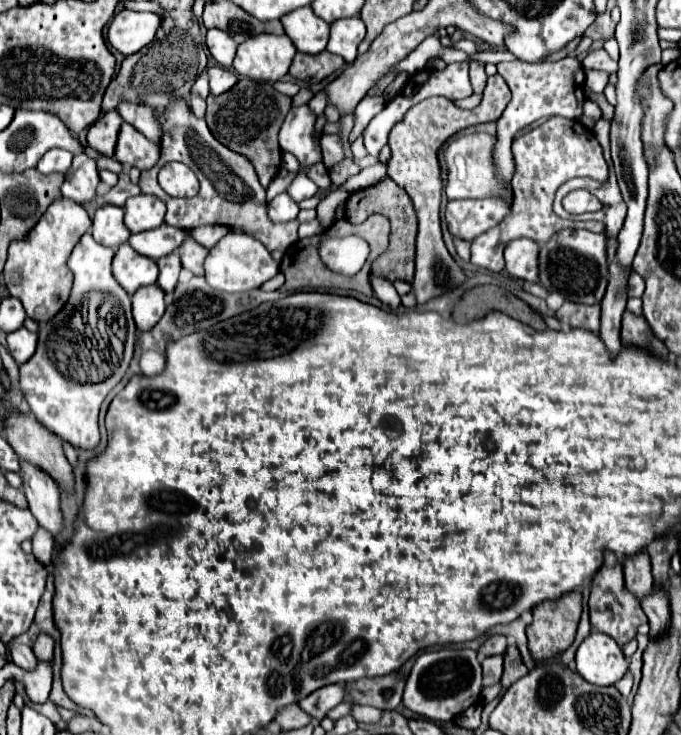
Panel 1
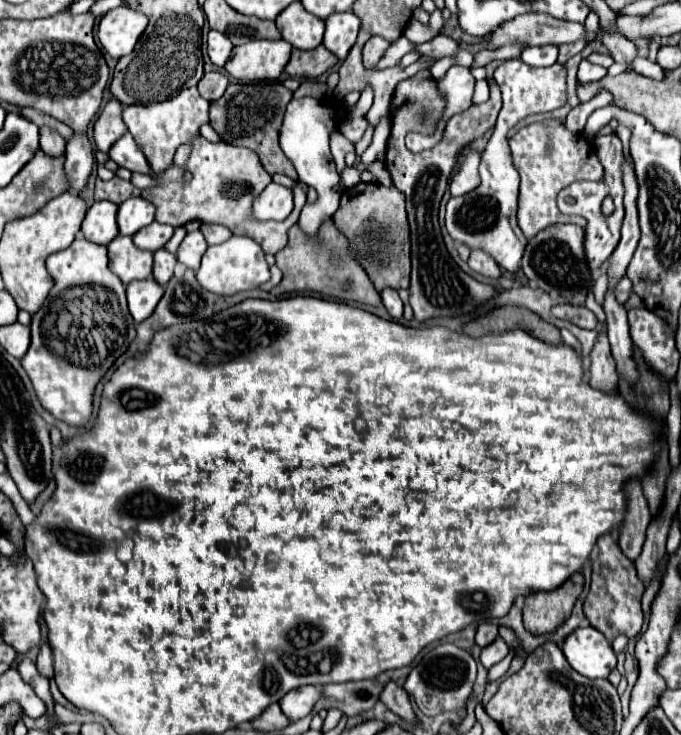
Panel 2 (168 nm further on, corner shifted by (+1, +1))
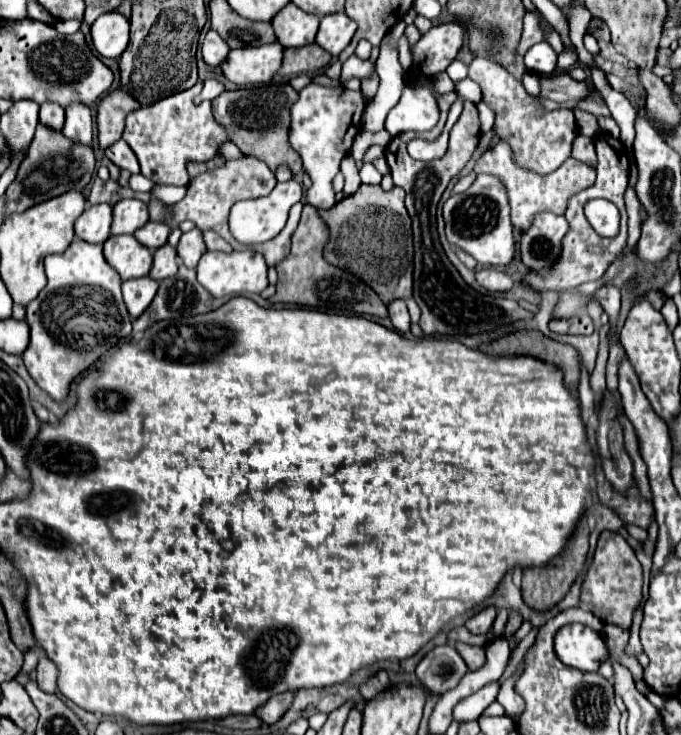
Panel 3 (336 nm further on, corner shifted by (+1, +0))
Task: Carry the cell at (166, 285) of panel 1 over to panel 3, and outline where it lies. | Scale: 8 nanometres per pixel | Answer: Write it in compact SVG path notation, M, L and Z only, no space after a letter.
M162 245L160 249L154 251L154 263L150 269L150 277L156 281L162 281L166 277L172 277L178 271L178 261L176 261L176 249L172 245Z

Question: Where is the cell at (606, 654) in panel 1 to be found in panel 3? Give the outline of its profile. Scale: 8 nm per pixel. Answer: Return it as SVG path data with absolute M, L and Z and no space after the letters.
M580 623L564 625L558 631L554 637L554 649L564 665L584 673L598 671L600 663L608 659L602 635Z

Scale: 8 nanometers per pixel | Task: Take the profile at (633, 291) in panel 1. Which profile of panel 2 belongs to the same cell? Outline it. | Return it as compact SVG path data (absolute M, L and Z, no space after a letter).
M624 276L624 278L616 284L616 288L614 288L614 296L616 296L616 300L618 300L620 304L624 304L624 302L628 300L630 292L632 292L632 284L630 284L630 280Z

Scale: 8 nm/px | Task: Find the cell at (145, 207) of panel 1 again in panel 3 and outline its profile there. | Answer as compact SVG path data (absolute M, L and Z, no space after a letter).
M122 199L114 205L114 221L112 221L112 233L134 233L142 225L148 223L148 207L146 203L138 199Z

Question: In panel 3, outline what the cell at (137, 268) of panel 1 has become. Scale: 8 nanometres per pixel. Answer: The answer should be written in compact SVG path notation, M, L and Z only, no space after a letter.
M110 235L104 243L106 261L118 271L122 281L146 277L152 267L152 253L134 235Z

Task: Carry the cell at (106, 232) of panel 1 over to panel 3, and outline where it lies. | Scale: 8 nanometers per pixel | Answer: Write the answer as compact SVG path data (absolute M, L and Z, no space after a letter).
M108 203L90 205L78 219L76 219L76 235L88 243L104 243L110 237L112 225L112 207Z

